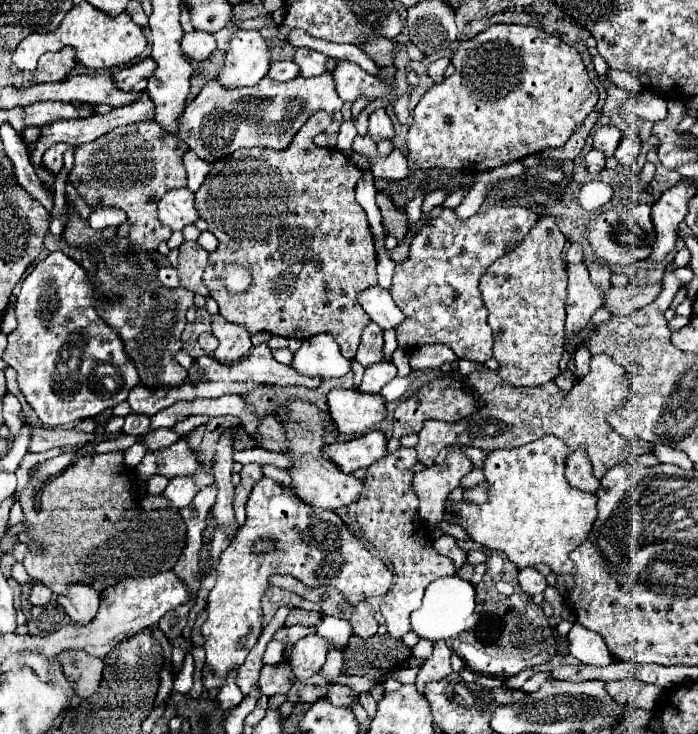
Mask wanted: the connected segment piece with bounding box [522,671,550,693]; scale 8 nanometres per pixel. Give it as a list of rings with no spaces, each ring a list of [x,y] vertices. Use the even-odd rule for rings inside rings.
[[[540,671],[540,673],[534,673],[534,675],[524,683],[522,689],[526,689],[526,693],[534,693],[534,691],[538,691],[546,681],[550,681],[550,673],[548,673],[548,671]]]

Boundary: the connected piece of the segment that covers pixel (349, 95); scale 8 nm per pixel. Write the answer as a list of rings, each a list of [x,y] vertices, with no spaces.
[[[338,59],[332,71],[336,91],[342,101],[356,101],[360,95],[368,95],[372,101],[386,95],[386,87],[378,77],[368,75],[360,65],[348,59]]]

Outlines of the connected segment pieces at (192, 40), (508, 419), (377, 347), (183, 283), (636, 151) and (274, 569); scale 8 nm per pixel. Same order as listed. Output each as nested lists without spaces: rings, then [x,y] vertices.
[[[192,31],[192,33],[186,33],[182,39],[182,51],[198,63],[206,61],[214,49],[216,49],[216,41],[210,33]]]
[[[594,355],[590,359],[588,375],[578,379],[566,395],[554,381],[540,387],[510,387],[498,379],[496,371],[486,369],[480,363],[476,363],[476,371],[470,373],[466,381],[472,393],[480,399],[480,409],[476,415],[464,417],[456,423],[436,419],[426,421],[416,445],[418,459],[424,465],[432,465],[436,455],[448,445],[470,445],[482,451],[494,451],[522,447],[542,435],[554,435],[568,445],[568,457],[574,451],[584,449],[592,463],[592,475],[602,479],[608,469],[620,465],[630,455],[644,455],[654,447],[654,443],[642,443],[642,439],[622,439],[622,435],[606,423],[606,415],[616,411],[628,399],[628,375],[618,363],[614,363],[614,359],[610,359],[610,355]]]
[[[368,323],[366,329],[362,331],[362,339],[360,339],[354,359],[364,367],[380,363],[382,361],[382,345],[384,345],[382,329],[376,323]]]
[[[184,241],[180,245],[180,255],[178,255],[178,267],[176,273],[180,277],[180,287],[208,297],[208,289],[202,281],[202,271],[206,267],[208,251],[204,251],[196,241]]]
[[[626,137],[626,139],[620,141],[620,145],[618,145],[614,157],[618,159],[620,165],[624,165],[624,167],[632,167],[632,165],[636,165],[638,155],[640,155],[640,141],[638,141],[638,139],[630,139],[630,137]]]
[[[262,477],[246,503],[246,523],[234,537],[232,545],[226,549],[218,563],[218,579],[214,589],[208,595],[208,607],[206,607],[206,623],[202,625],[204,635],[204,649],[206,649],[206,665],[202,669],[204,675],[204,687],[206,689],[220,689],[224,685],[224,679],[232,667],[240,667],[250,653],[250,649],[256,645],[260,633],[262,633],[262,597],[266,589],[270,587],[272,575],[292,575],[300,579],[308,587],[320,587],[320,585],[332,585],[336,587],[346,603],[356,605],[360,599],[378,597],[390,591],[394,575],[386,567],[386,563],[378,557],[374,557],[370,551],[362,547],[362,543],[346,529],[344,521],[334,511],[322,511],[308,507],[302,499],[298,499],[292,489],[286,485]]]

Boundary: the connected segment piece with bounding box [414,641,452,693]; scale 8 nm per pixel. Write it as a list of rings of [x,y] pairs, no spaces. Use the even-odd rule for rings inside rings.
[[[444,641],[434,643],[434,653],[432,653],[432,657],[420,667],[418,677],[416,677],[416,683],[414,683],[416,689],[418,689],[418,693],[424,693],[426,685],[428,685],[430,681],[440,681],[440,679],[444,679],[446,675],[452,673],[450,655],[452,655],[452,651],[446,647]]]

